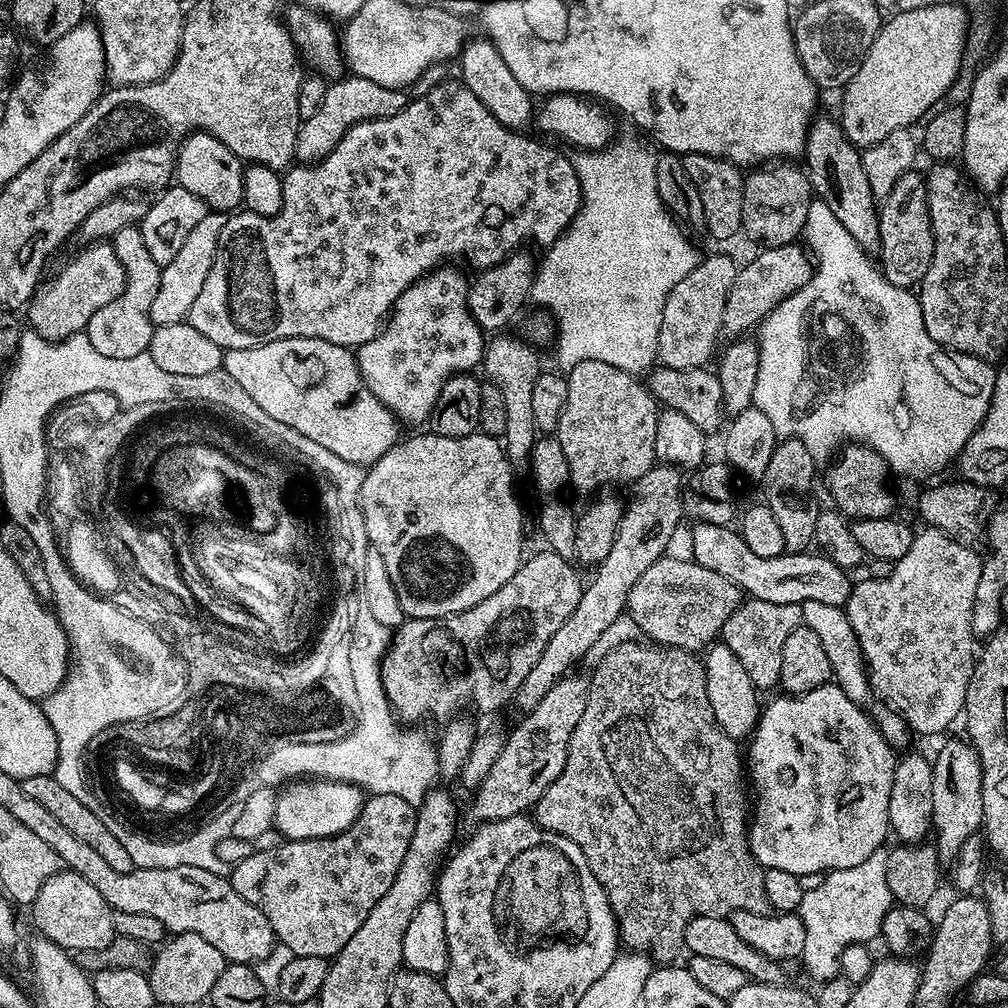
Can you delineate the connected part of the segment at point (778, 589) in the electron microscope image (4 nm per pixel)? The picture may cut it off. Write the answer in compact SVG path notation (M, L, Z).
M697 523L695 527L696 529L692 532L691 559L695 560L697 564L706 566L706 570L714 570L730 582L734 582L739 586L741 593L747 594L751 599L798 605L806 602L826 602L826 606L843 608L845 602L848 601L848 596L852 593L853 581L848 580L849 573L837 565L827 554L815 556L815 551L805 550L803 552L788 552L774 558L758 558L758 554L752 553L750 546L746 546L739 531L733 530L731 527L702 523Z

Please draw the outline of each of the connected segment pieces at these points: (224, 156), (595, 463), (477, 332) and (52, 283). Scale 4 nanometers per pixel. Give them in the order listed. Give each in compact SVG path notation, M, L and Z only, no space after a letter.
M194 131L180 144L174 180L179 187L202 198L205 209L232 214L244 203L242 186L245 167L245 161L239 160L230 150L230 146L222 146L222 142L218 142L218 138L214 138L209 132Z
M587 360L578 362L567 369L566 406L562 410L562 418L558 422L554 439L562 446L562 454L566 454L571 483L576 484L580 492L599 493L607 484L625 484L631 486L636 483L646 470L657 463L654 450L654 434L658 434L658 418L661 409L658 402L643 383L640 384L635 375L626 370L618 370L618 366L606 366L602 362Z
M441 266L435 272L427 273L421 280L415 280L411 286L405 290L400 296L396 307L392 309L385 325L380 329L380 332L370 342L359 345L355 349L354 355L356 358L356 365L362 374L362 378L366 382L366 386L374 394L374 398L378 398L378 402L382 402L382 406L386 406L392 415L396 417L401 425L420 424L429 419L434 410L434 402L438 402L438 394L442 394L442 386L446 386L446 382L452 376L471 373L473 370L479 369L484 363L484 350L486 347L486 333L483 328L480 328L474 322L474 318L468 309L468 286L470 283L469 277L464 277L459 272L459 267L456 266Z
M92 242L81 248L84 249L69 264L57 270L56 276L49 275L41 283L26 305L31 331L55 344L81 335L90 318L94 318L102 306L114 302L126 286L126 270L122 262L118 262L118 254L114 254L111 243Z

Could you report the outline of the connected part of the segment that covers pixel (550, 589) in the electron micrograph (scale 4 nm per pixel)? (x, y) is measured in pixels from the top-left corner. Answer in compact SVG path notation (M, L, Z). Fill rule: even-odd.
M543 551L534 553L532 557L529 555L521 563L520 568L514 574L514 578L510 578L510 582L506 582L506 586L502 586L502 590L490 594L490 598L478 602L478 606L474 606L465 612L458 612L454 616L440 616L437 620L434 618L426 618L425 620L408 618L405 619L399 628L395 629L388 645L388 651L385 652L383 659L379 663L379 670L380 681L384 687L388 703L393 713L401 721L403 721L402 719L424 720L427 716L433 716L434 719L440 720L439 722L444 722L449 718L455 717L459 713L456 711L463 704L473 704L480 712L496 712L507 700L509 703L515 697L518 686L522 686L522 678L526 678L526 674L530 674L530 670L534 670L534 662L538 662L538 658L542 658L542 650L546 650L546 642L550 642L550 638L554 638L554 633L558 630L558 626L562 626L562 622L566 622L566 618L570 618L570 614L574 614L574 606L578 606L582 591L582 579L580 580L579 574L572 569L574 567L573 561L562 558L554 551Z

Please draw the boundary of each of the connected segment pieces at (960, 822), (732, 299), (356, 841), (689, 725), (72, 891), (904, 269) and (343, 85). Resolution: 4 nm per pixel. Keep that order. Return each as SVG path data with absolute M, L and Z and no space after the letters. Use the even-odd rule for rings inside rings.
M967 739L948 740L940 753L932 760L934 810L932 811L932 832L934 847L941 861L956 859L958 850L971 836L984 827L982 814L982 766L976 748Z
M799 243L783 244L777 248L764 248L753 258L749 264L739 265L734 286L730 286L730 294L726 298L726 310L722 310L722 326L720 327L721 337L725 341L731 342L757 327L761 320L773 312L786 298L790 298L795 292L803 292L804 287L810 282L814 274L814 260L808 257L808 252L804 248L799 248Z
M398 794L369 795L358 818L345 832L326 838L290 840L281 843L281 848L264 848L261 852L254 850L242 858L242 862L231 865L230 879L234 890L238 890L250 906L266 914L266 922L270 922L277 941L287 946L293 956L328 960L337 956L342 946L354 938L358 926L366 922L366 914L370 914L378 898L390 890L398 866L402 866L402 858L406 858L406 850L410 850L415 821L416 808L406 802L406 798L398 798Z
M648 642L619 644L602 662L591 669L590 679L596 686L588 686L588 694L594 694L594 704L586 704L582 719L574 726L574 734L570 738L570 750L566 758L566 766L562 774L542 794L536 803L534 819L546 830L562 834L570 838L586 854L586 862L590 862L590 870L594 870L594 878L606 890L606 898L610 902L613 914L616 915L618 940L625 949L650 953L656 962L672 962L684 948L684 928L696 916L731 917L733 912L749 912L750 914L769 915L772 912L770 902L766 898L766 882L764 869L752 857L748 845L748 825L750 823L750 796L744 793L746 788L746 768L742 763L742 752L737 741L731 740L718 726L714 718L714 710L710 710L710 698L706 698L706 678L704 665L699 655L684 652L681 648L653 646Z
M67 870L54 874L45 882L42 890L38 890L38 898L30 906L30 912L32 912L33 922L36 923L35 931L57 944L59 948L67 948L72 954L82 950L102 950L102 946L110 946L112 937L116 935L112 925L113 909L108 907L102 894L98 894L98 890L94 890L94 886L86 882L86 878Z
M919 171L907 172L898 180L894 190L879 205L880 261L878 267L885 278L899 288L915 289L930 270L934 258L934 234L928 209L928 181Z
M351 74L337 79L324 92L320 105L312 113L305 115L300 121L298 142L296 143L296 160L315 162L323 156L329 156L338 146L341 138L356 124L367 120L381 120L398 114L410 102L407 91L399 88L378 86L378 82L370 82L366 78L358 78Z

